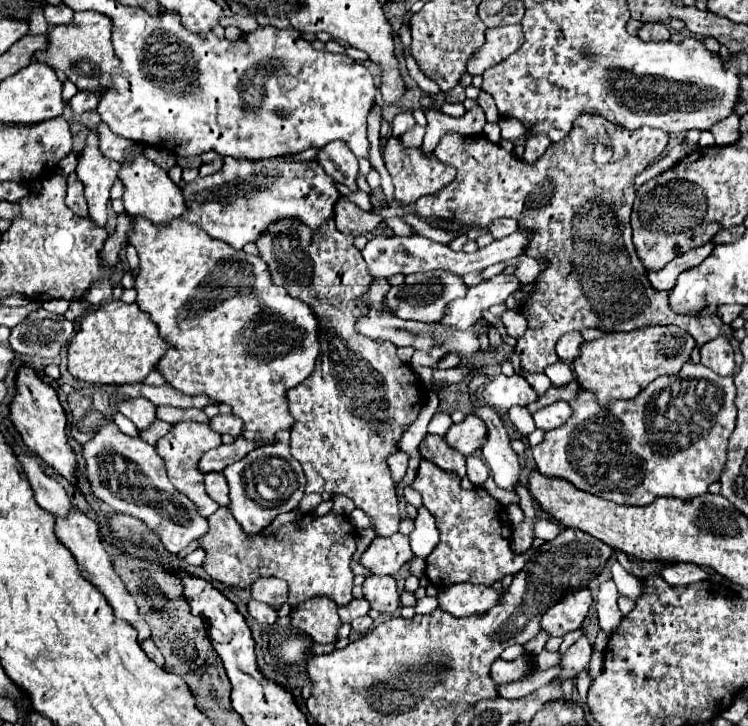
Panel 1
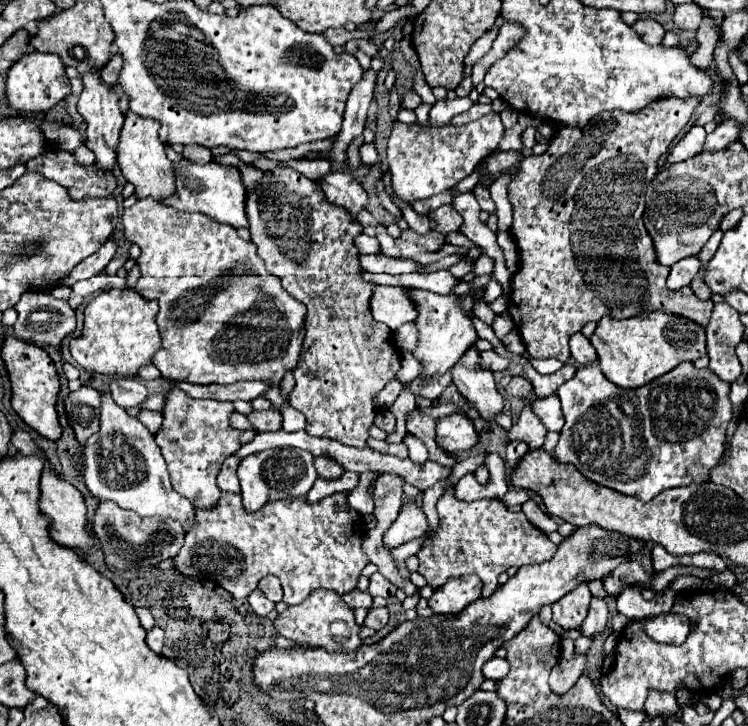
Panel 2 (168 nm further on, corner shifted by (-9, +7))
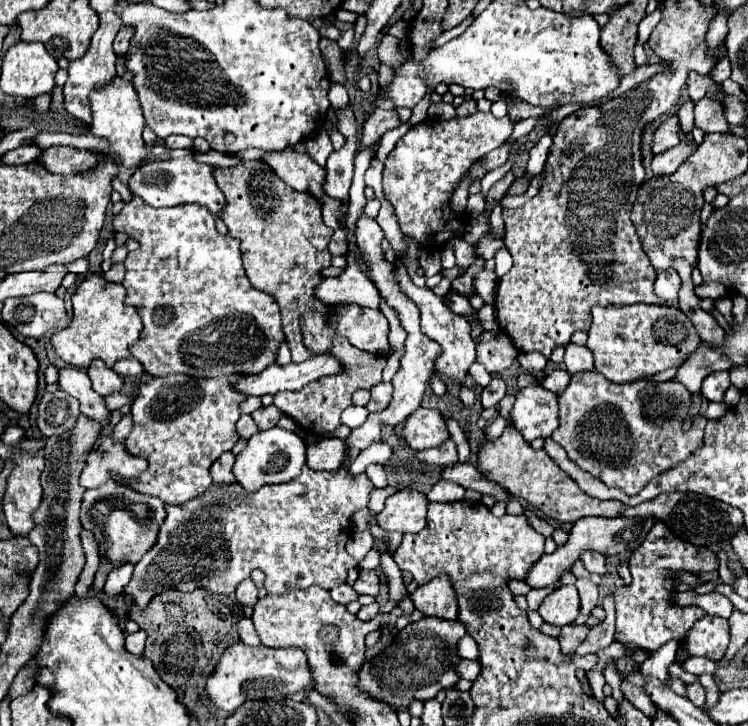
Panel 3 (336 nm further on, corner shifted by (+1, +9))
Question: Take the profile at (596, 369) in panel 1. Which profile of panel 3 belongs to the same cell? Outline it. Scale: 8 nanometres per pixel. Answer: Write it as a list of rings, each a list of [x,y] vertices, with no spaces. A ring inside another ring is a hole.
[[[636,303],[628,307],[594,307],[586,347],[594,353],[598,373],[612,383],[630,383],[682,365],[698,349],[698,341],[692,321],[678,307]]]

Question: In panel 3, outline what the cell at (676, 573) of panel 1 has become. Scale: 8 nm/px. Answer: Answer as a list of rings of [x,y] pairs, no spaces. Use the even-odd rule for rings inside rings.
[[[660,521],[650,529],[644,543],[632,553],[628,565],[632,573],[632,583],[629,587],[614,591],[616,641],[656,651],[670,639],[682,639],[690,629],[690,625],[694,625],[694,621],[702,617],[704,611],[700,607],[676,607],[670,603],[670,595],[678,592],[677,586],[680,584],[679,581],[670,579],[670,573],[678,569],[692,573],[716,571],[718,557],[706,547],[694,547],[688,541],[678,541],[678,537],[674,537]]]

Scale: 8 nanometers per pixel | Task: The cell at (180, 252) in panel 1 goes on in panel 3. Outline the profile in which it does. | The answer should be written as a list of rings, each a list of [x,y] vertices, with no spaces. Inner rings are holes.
[[[132,197],[124,205],[124,209],[114,217],[114,231],[124,231],[128,237],[136,239],[140,247],[136,251],[130,251],[124,265],[126,265],[126,277],[122,285],[126,287],[126,305],[134,305],[138,309],[138,315],[142,317],[144,329],[140,333],[140,339],[136,345],[132,345],[130,353],[144,365],[144,371],[150,373],[152,377],[164,377],[172,373],[184,373],[192,377],[220,377],[220,375],[234,375],[234,373],[260,373],[268,365],[276,361],[276,353],[280,343],[284,341],[282,333],[282,321],[280,321],[280,309],[276,299],[270,293],[264,293],[260,289],[254,289],[250,279],[244,273],[242,265],[242,251],[240,251],[240,241],[230,237],[230,235],[220,235],[216,231],[216,217],[202,205],[180,205],[180,207],[170,207],[170,209],[154,209],[146,205],[140,197]]]

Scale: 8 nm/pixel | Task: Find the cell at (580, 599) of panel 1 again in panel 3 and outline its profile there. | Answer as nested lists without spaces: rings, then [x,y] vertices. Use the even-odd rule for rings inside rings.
[[[560,585],[544,599],[538,613],[546,623],[552,623],[558,627],[574,623],[580,613],[578,589],[574,585]]]

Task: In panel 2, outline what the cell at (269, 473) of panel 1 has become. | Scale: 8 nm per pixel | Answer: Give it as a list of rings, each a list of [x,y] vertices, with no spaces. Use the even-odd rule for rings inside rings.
[[[280,447],[244,457],[238,467],[238,479],[240,479],[242,501],[246,511],[258,511],[268,501],[286,499],[286,497],[304,497],[312,489],[318,475],[314,467],[314,455],[310,451]]]

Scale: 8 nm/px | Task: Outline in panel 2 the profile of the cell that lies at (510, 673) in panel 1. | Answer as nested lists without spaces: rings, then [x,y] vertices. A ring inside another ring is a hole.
[[[498,657],[490,659],[490,661],[482,667],[484,677],[486,677],[486,679],[492,679],[492,681],[498,681],[498,679],[502,679],[504,675],[508,675],[508,669],[510,669],[508,661],[506,661],[506,659],[498,659]]]

